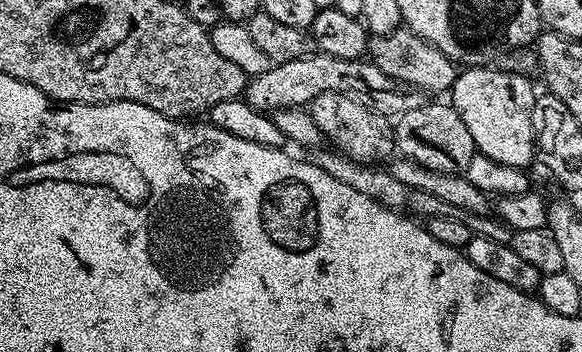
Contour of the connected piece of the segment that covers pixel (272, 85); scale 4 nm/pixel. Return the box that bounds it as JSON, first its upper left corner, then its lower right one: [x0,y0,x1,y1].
[245,51,425,119]

